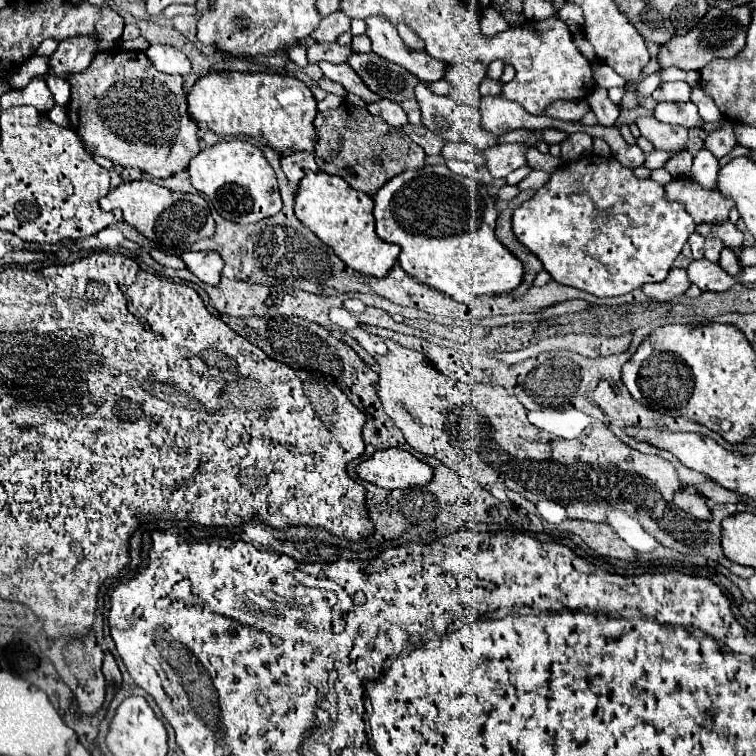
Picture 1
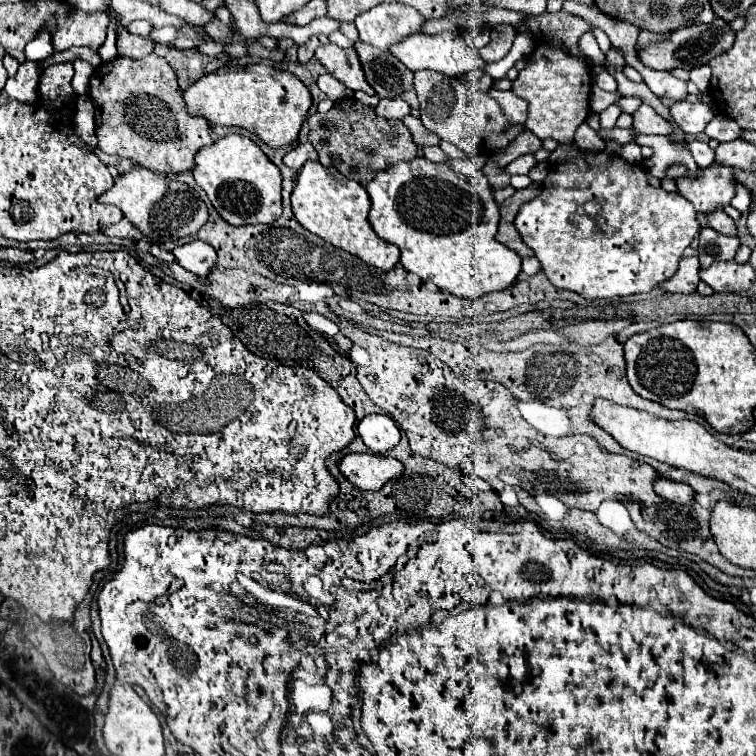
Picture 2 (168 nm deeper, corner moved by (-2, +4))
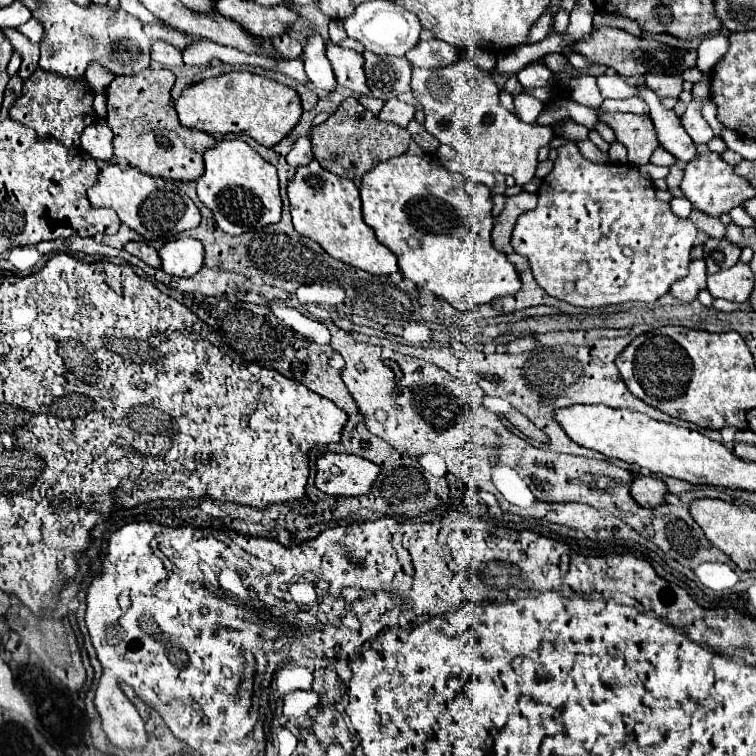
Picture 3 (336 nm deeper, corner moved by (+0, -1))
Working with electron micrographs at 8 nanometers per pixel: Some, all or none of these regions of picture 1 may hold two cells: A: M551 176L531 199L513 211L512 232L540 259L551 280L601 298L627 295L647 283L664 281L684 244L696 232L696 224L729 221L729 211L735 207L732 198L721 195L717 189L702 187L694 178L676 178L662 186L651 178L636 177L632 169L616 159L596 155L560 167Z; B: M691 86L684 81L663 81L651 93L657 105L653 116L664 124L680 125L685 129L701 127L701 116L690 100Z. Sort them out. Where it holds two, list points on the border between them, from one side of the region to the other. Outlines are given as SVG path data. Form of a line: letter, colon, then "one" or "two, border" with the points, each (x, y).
A: two, border (664, 186), (666, 197), (669, 200), (680, 202), (696, 223)
B: two, border (689, 100), (661, 101), (657, 103)

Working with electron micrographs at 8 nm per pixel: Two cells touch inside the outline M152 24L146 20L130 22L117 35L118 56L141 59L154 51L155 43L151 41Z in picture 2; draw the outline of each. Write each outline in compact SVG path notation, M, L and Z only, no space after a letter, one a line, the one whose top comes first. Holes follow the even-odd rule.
M137 20L130 22L128 26L125 26L125 29L127 29L128 32L133 32L135 35L139 35L139 37L150 38L153 27L152 24L146 20Z
M123 30L117 35L118 56L132 59L141 59L154 51L155 43L150 38L139 37L139 35Z

